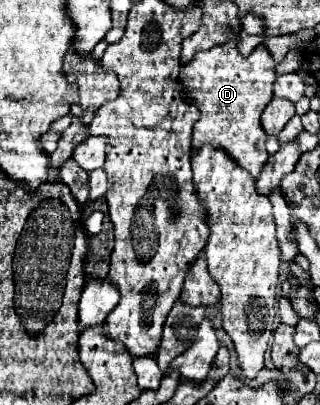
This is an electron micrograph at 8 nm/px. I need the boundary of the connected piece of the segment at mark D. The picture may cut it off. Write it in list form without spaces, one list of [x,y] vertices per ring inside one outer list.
[[[231,30],[231,38],[223,44],[217,44],[209,50],[195,52],[193,60],[181,66],[181,80],[187,92],[195,96],[201,116],[193,128],[193,150],[203,144],[213,144],[223,148],[235,158],[239,166],[249,170],[255,178],[265,166],[269,154],[265,150],[267,134],[261,126],[263,108],[273,98],[273,82],[277,78],[275,60],[265,44],[259,44],[247,58],[239,52],[239,32]]]

